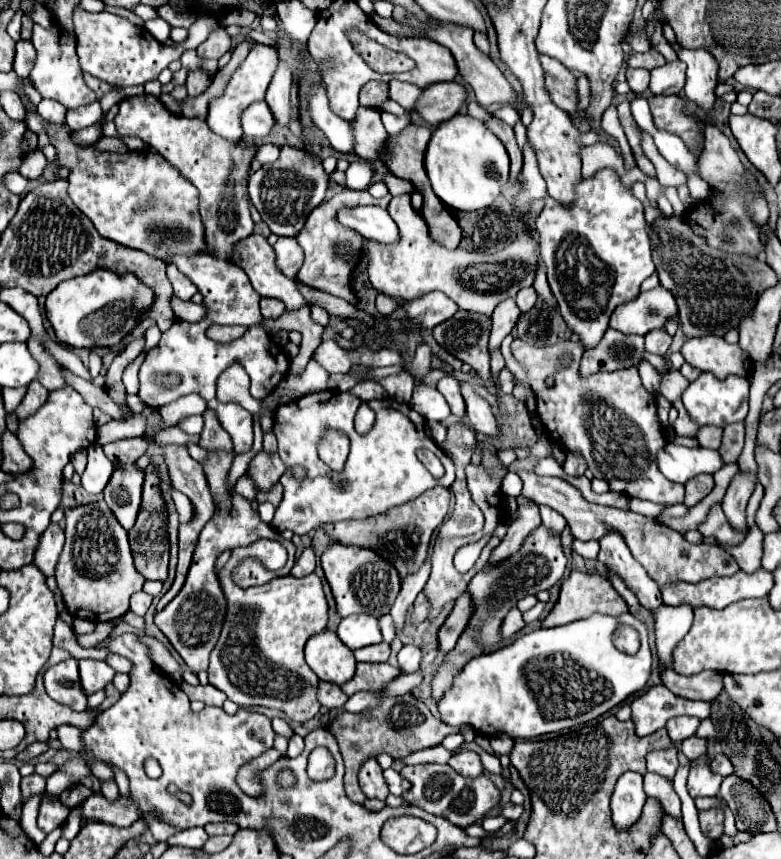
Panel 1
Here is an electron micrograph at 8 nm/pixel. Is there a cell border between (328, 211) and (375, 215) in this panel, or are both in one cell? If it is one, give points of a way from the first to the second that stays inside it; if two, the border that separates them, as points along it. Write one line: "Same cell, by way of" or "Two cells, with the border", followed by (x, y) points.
Two cells, with the border (364, 239), (359, 232), (343, 226), (337, 220), (337, 212), (344, 207), (352, 208), (366, 205), (379, 205), (381, 208), (387, 209)

